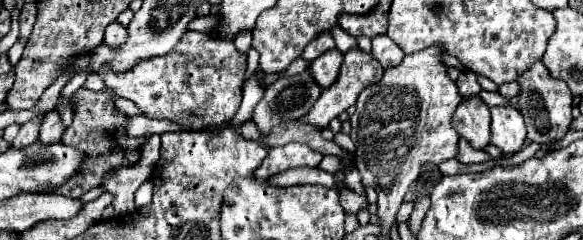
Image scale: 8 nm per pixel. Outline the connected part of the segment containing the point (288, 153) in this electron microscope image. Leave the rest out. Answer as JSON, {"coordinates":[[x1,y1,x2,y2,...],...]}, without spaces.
{"coordinates":[[285,144,285,146,279,146,279,148,269,148,267,158,255,170,255,174,261,176,261,178,269,178,277,172,297,168,297,166,311,166,313,168,313,166,319,164,321,158,323,158,323,154,313,152,305,144]]}

